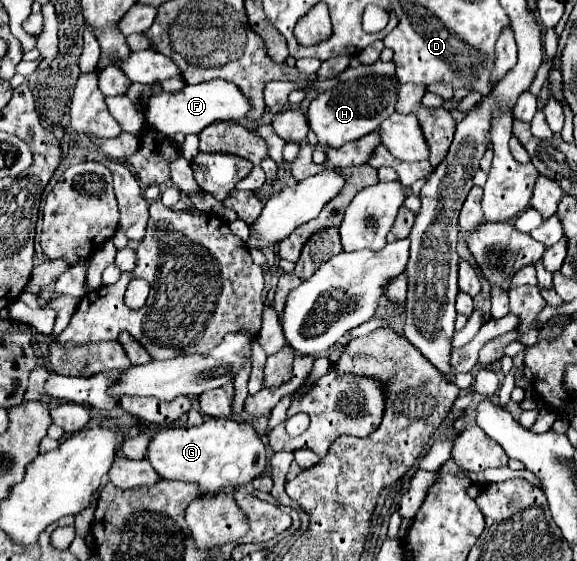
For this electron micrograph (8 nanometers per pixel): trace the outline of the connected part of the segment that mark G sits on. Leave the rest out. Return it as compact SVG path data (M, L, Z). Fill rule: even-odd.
M208 419L200 427L162 429L148 445L148 461L164 479L196 483L204 495L248 485L260 477L268 465L266 447L254 427L234 419Z

